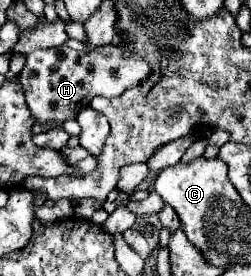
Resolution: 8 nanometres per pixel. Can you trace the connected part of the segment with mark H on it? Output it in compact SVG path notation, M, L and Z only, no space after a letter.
M67 44L59 48L45 48L35 50L27 54L27 64L19 74L19 80L23 84L25 100L31 108L31 114L37 122L47 124L55 122L61 126L65 120L75 118L95 96L121 96L127 88L133 88L147 80L151 74L151 66L139 58L133 56L129 60L119 56L119 48L109 44L107 48L97 48L91 54L75 52Z

